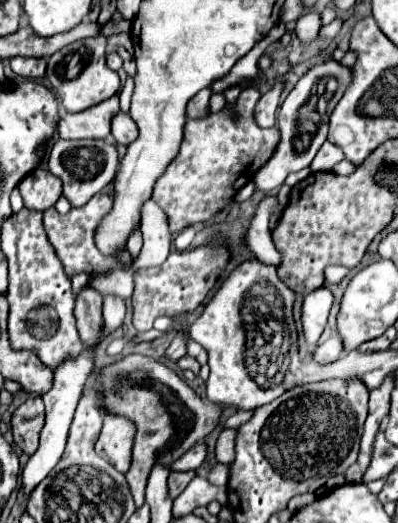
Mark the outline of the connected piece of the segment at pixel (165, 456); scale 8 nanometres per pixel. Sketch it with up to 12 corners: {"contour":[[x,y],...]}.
{"contour":[[143,355],[95,389],[137,427],[127,483],[137,507],[155,461],[173,463],[223,407]]}

